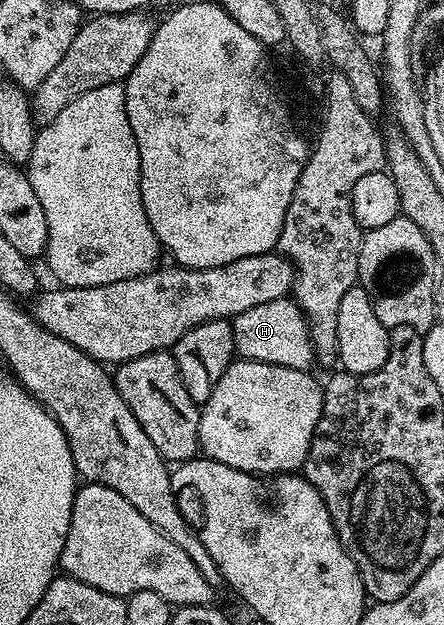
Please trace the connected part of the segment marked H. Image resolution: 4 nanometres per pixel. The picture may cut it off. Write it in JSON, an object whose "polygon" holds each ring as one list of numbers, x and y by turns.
{"polygon":[[289,296,280,299,272,299,272,303,260,303,260,307,251,307,240,315,232,318,234,327,234,352,243,361,259,361,260,363,272,363,276,367,288,367,289,369,311,368,315,364,314,344,310,338,310,325,306,322,306,316,301,307]]}

